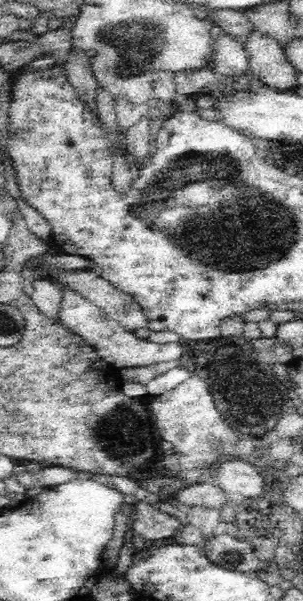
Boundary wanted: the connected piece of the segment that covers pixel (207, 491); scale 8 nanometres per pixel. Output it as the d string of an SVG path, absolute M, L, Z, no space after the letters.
M210 481L207 483L188 484L181 487L174 492L174 498L180 507L185 509L194 506L221 509L221 506L228 502L226 493Z

